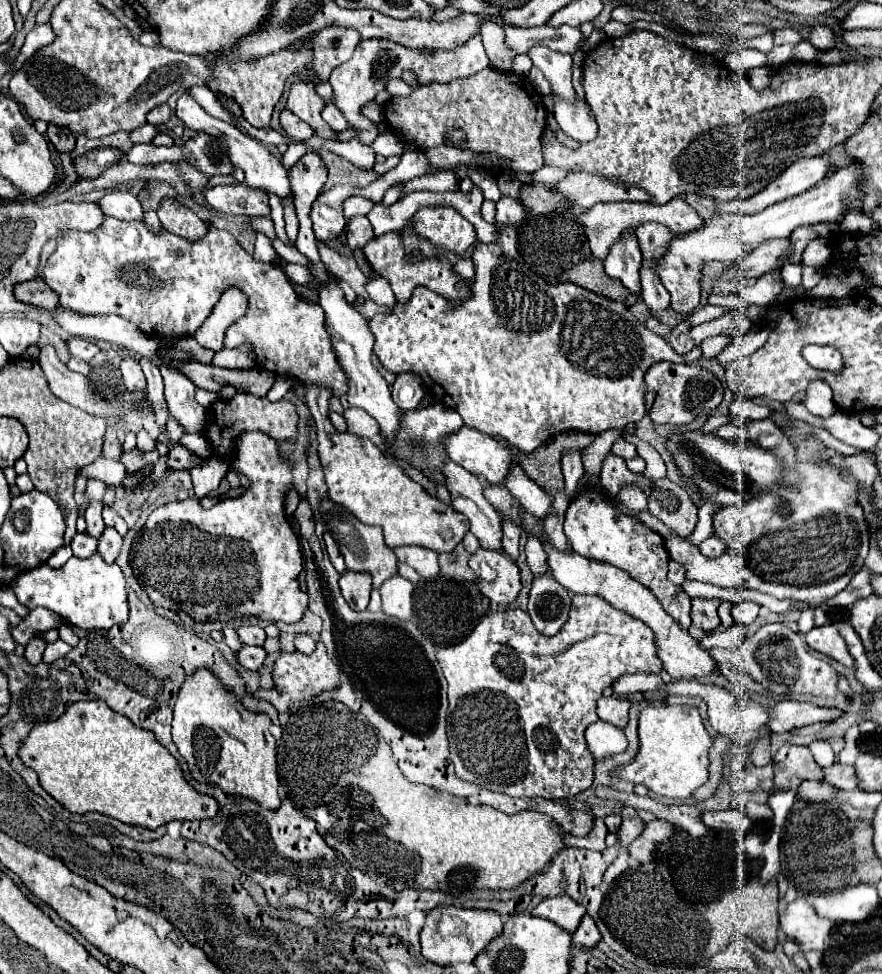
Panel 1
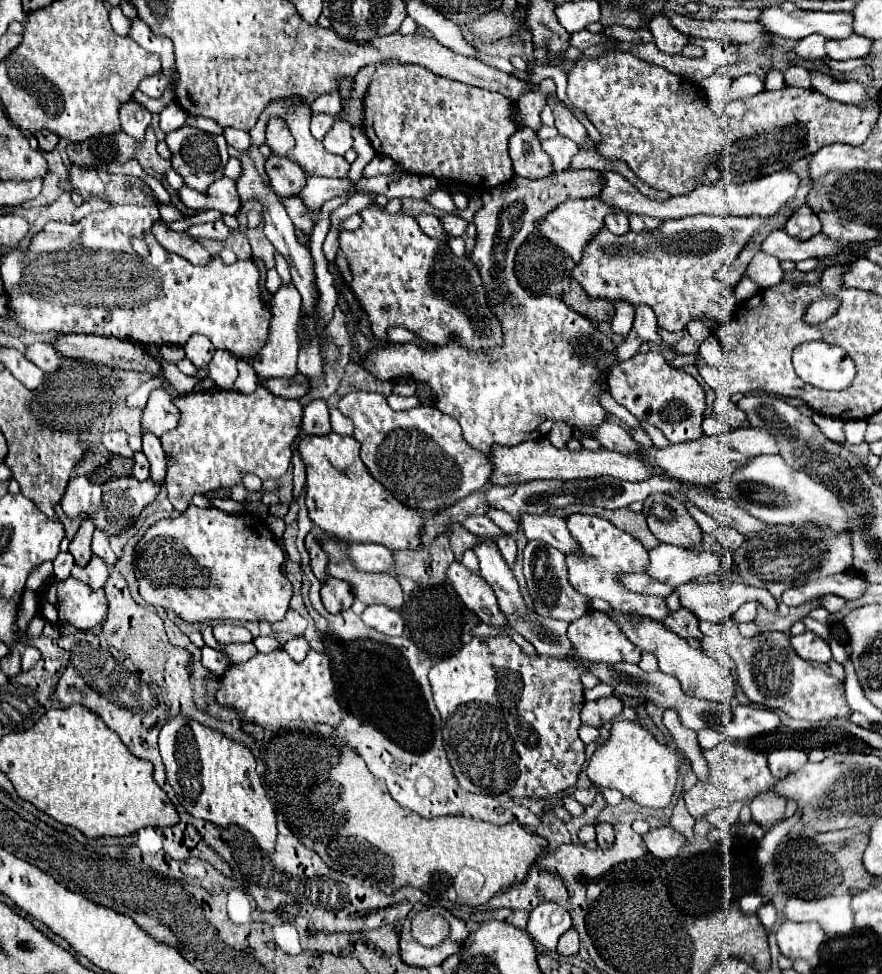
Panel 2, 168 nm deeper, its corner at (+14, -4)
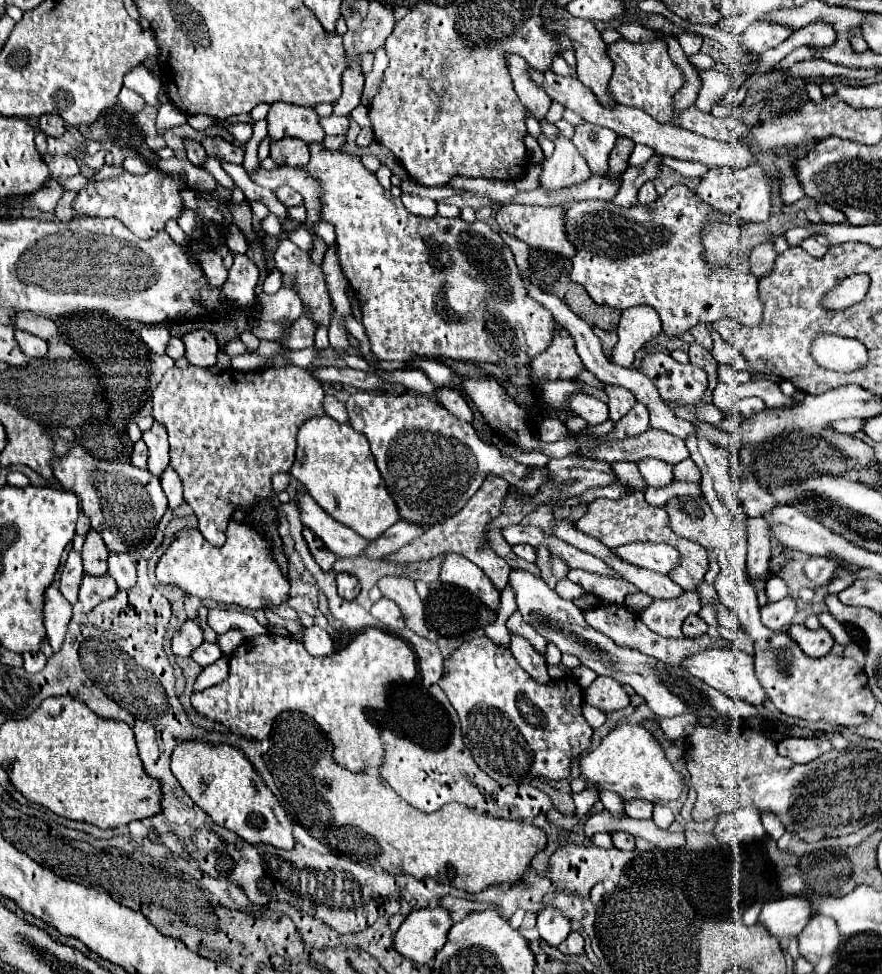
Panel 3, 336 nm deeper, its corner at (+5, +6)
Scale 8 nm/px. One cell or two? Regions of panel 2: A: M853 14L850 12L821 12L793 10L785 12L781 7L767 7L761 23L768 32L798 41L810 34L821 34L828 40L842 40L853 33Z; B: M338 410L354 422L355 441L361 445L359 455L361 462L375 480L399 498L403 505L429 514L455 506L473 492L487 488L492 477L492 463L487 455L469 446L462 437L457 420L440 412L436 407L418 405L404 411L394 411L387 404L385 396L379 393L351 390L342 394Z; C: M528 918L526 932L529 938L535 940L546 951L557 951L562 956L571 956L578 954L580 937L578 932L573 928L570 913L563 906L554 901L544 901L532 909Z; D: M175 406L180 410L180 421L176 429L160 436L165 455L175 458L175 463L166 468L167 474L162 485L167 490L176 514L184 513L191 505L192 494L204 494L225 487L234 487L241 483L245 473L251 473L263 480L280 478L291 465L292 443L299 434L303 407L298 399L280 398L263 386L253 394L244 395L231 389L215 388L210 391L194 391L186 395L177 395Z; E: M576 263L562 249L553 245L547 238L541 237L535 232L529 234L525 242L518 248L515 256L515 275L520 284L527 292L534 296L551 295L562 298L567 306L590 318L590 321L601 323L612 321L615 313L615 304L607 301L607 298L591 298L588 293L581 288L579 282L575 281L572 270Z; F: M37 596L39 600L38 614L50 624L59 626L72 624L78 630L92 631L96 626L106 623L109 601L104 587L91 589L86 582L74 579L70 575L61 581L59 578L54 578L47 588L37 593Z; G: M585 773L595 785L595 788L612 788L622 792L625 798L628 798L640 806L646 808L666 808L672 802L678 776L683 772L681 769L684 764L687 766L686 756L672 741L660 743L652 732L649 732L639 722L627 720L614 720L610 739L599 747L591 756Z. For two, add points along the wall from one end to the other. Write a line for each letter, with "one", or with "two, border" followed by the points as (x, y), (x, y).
A: one
B: one
C: two, border (572, 927), (558, 939), (555, 947), (556, 950)
D: one
E: one
F: one
G: one

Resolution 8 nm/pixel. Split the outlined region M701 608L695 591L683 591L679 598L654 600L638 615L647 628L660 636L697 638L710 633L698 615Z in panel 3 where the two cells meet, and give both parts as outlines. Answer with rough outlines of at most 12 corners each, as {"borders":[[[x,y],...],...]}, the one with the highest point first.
{"borders":[[[695,591],[654,600],[638,615],[652,632],[684,637],[701,608]],[[699,615],[683,621],[684,637],[709,634],[708,625]]]}

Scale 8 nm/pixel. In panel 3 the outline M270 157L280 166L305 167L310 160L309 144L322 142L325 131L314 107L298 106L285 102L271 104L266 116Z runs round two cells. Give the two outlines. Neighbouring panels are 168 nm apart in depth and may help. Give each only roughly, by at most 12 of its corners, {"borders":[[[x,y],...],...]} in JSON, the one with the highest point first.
{"borders":[[[275,102],[266,122],[270,140],[325,136],[310,106]],[[300,138],[270,140],[280,166],[305,167],[309,146]]]}

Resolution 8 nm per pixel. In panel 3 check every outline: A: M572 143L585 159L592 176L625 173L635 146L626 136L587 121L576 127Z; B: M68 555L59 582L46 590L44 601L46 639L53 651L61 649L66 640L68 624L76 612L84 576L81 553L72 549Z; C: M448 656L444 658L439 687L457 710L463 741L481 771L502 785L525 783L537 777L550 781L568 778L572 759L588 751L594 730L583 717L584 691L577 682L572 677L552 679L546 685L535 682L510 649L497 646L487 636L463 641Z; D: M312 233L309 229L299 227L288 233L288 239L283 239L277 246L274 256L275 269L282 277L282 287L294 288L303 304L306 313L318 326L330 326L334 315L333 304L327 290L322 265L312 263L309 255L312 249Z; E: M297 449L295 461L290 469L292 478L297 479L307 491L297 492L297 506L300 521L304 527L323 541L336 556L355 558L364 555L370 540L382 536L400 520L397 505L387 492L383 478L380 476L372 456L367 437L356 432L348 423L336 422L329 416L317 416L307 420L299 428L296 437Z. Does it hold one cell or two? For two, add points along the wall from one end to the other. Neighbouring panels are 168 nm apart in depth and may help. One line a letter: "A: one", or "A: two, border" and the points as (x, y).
A: two, border (618, 135), (609, 154), (607, 168), (609, 174)
B: two, border (57, 584), (58, 590), (75, 606)
C: one
D: two, border (287, 239), (298, 247), (308, 252)
E: two, border (305, 491), (334, 519), (354, 529), (368, 541)

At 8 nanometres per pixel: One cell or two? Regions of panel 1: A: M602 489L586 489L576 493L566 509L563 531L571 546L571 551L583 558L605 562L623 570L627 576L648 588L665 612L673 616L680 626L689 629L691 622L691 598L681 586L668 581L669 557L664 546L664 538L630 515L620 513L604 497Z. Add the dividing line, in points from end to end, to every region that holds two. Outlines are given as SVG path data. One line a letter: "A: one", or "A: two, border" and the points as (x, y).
A: one

